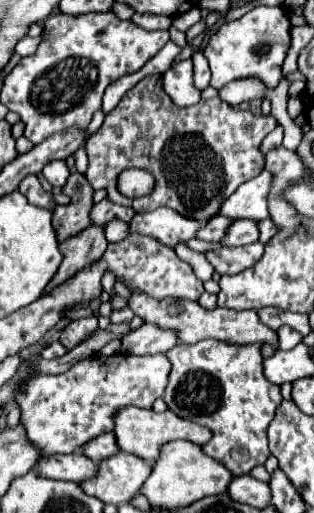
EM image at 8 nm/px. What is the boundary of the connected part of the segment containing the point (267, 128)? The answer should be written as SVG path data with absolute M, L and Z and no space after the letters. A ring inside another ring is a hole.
M159 74L143 78L121 98L117 108L105 116L103 126L85 144L89 156L85 176L95 190L107 190L111 202L131 206L135 212L171 206L189 218L209 220L237 186L263 170L259 146L277 126L277 120L229 106L221 98L179 108L163 94L159 78ZM131 166L145 168L155 176L155 190L149 196L129 200L117 190L117 176Z

